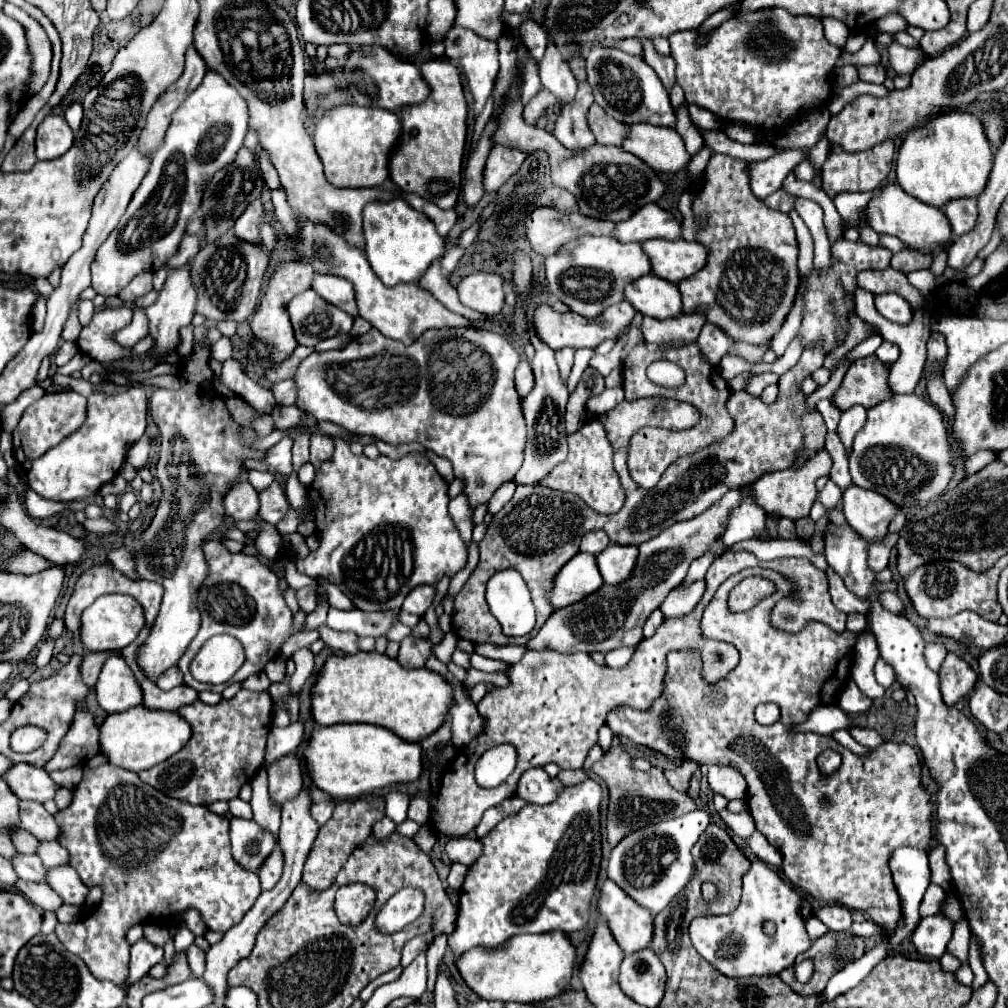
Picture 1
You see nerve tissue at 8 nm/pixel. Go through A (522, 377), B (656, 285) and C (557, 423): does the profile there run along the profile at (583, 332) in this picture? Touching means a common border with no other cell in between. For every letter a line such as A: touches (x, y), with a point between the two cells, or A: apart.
A: apart
B: touches (631, 305)
C: touches (540, 338)

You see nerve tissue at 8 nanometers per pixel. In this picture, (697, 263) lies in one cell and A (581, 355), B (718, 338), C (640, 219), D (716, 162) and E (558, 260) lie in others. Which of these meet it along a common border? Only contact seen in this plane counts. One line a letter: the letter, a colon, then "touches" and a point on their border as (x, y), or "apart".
A: apart
B: apart
C: touches (662, 239)
D: touches (705, 263)
E: touches (647, 256)

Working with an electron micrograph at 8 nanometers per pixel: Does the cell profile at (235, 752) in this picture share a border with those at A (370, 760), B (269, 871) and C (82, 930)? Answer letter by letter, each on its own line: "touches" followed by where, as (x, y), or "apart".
A: apart
B: apart
C: touches (168, 795)

